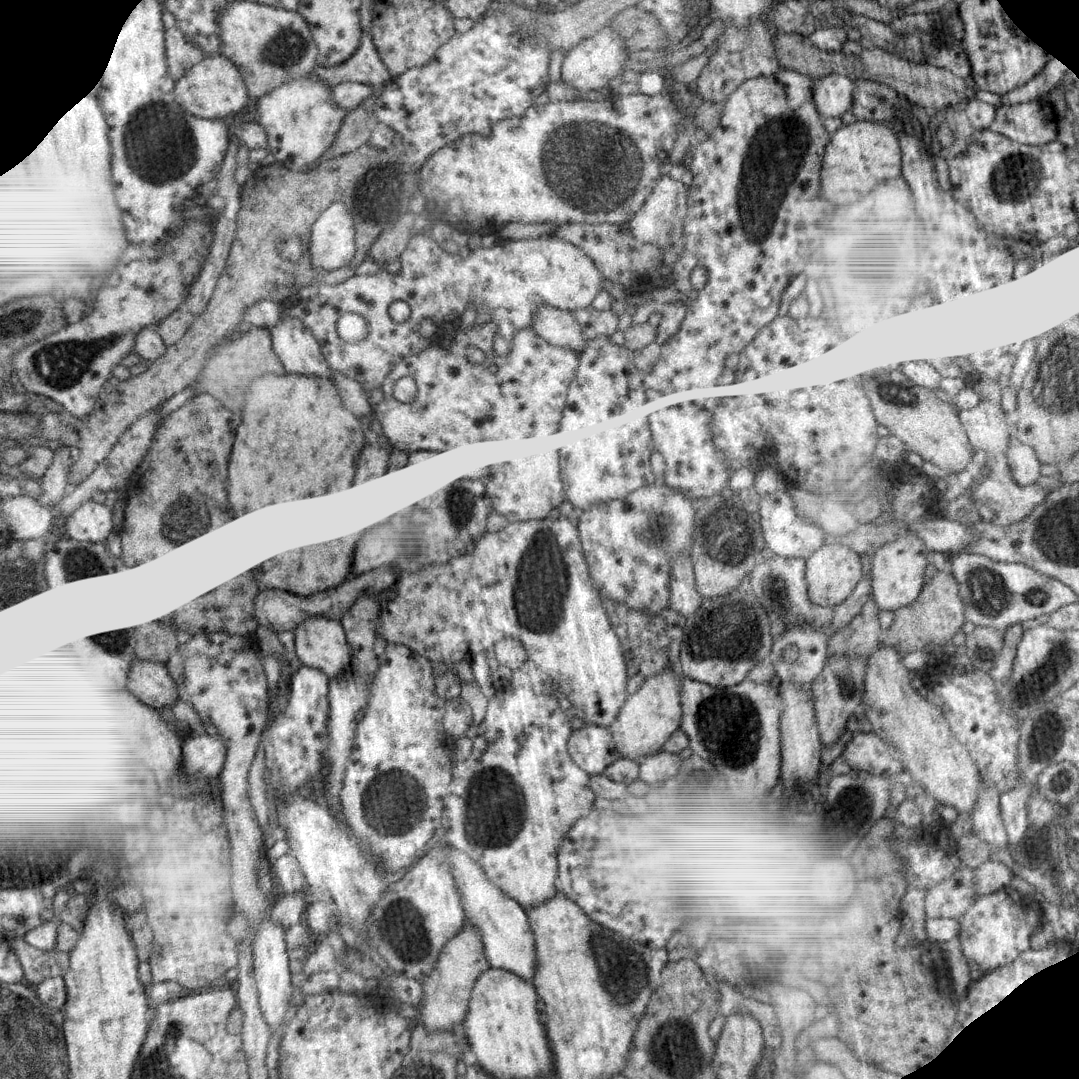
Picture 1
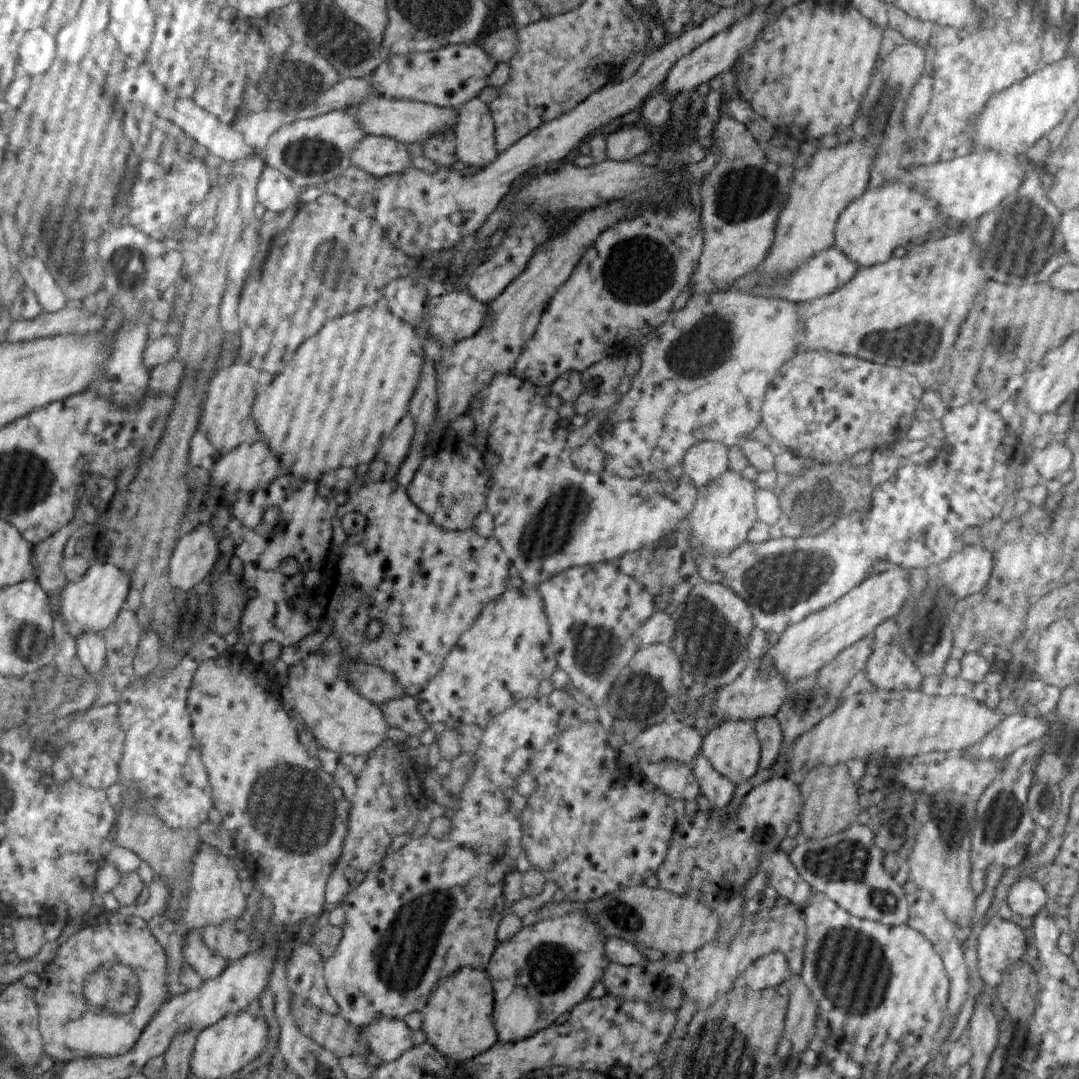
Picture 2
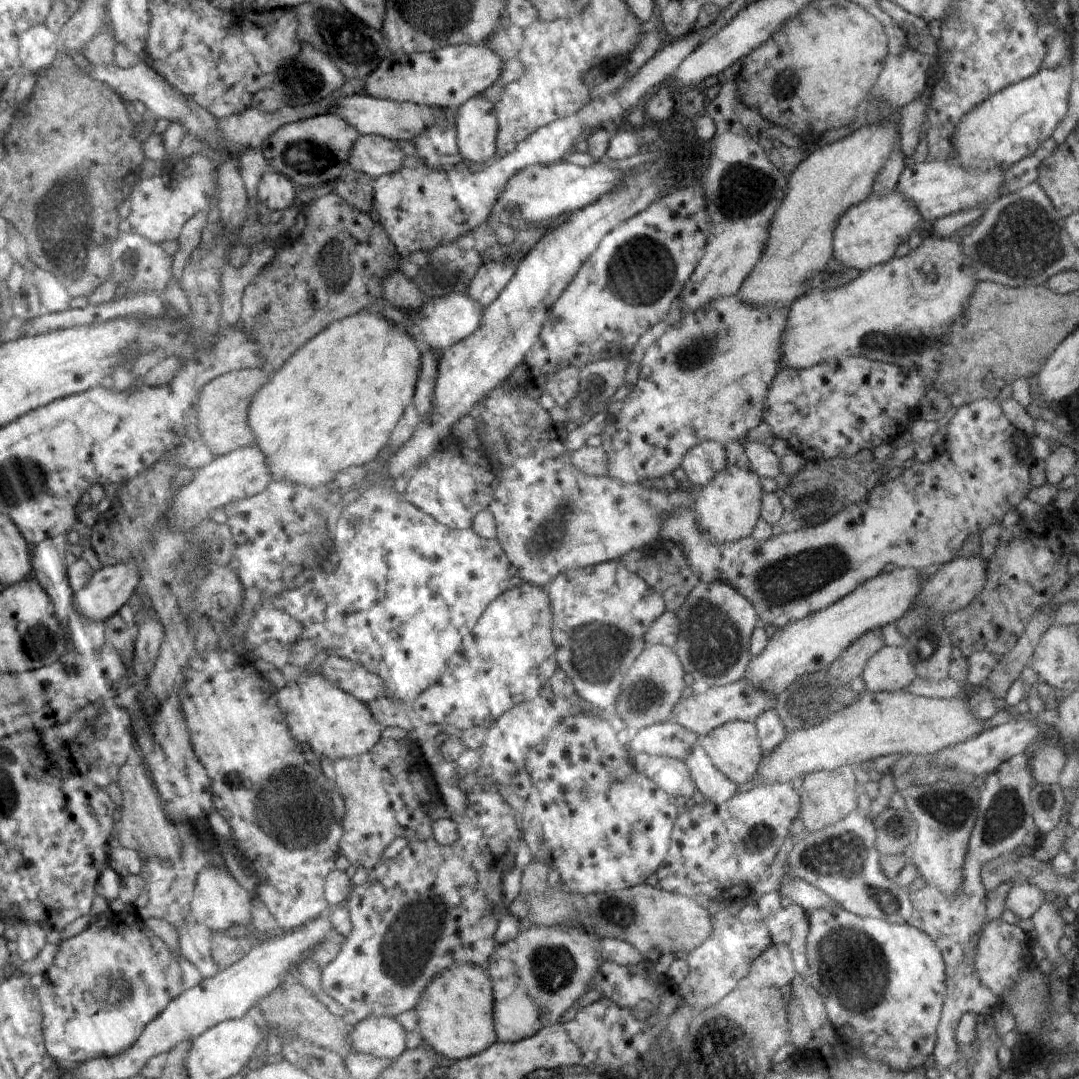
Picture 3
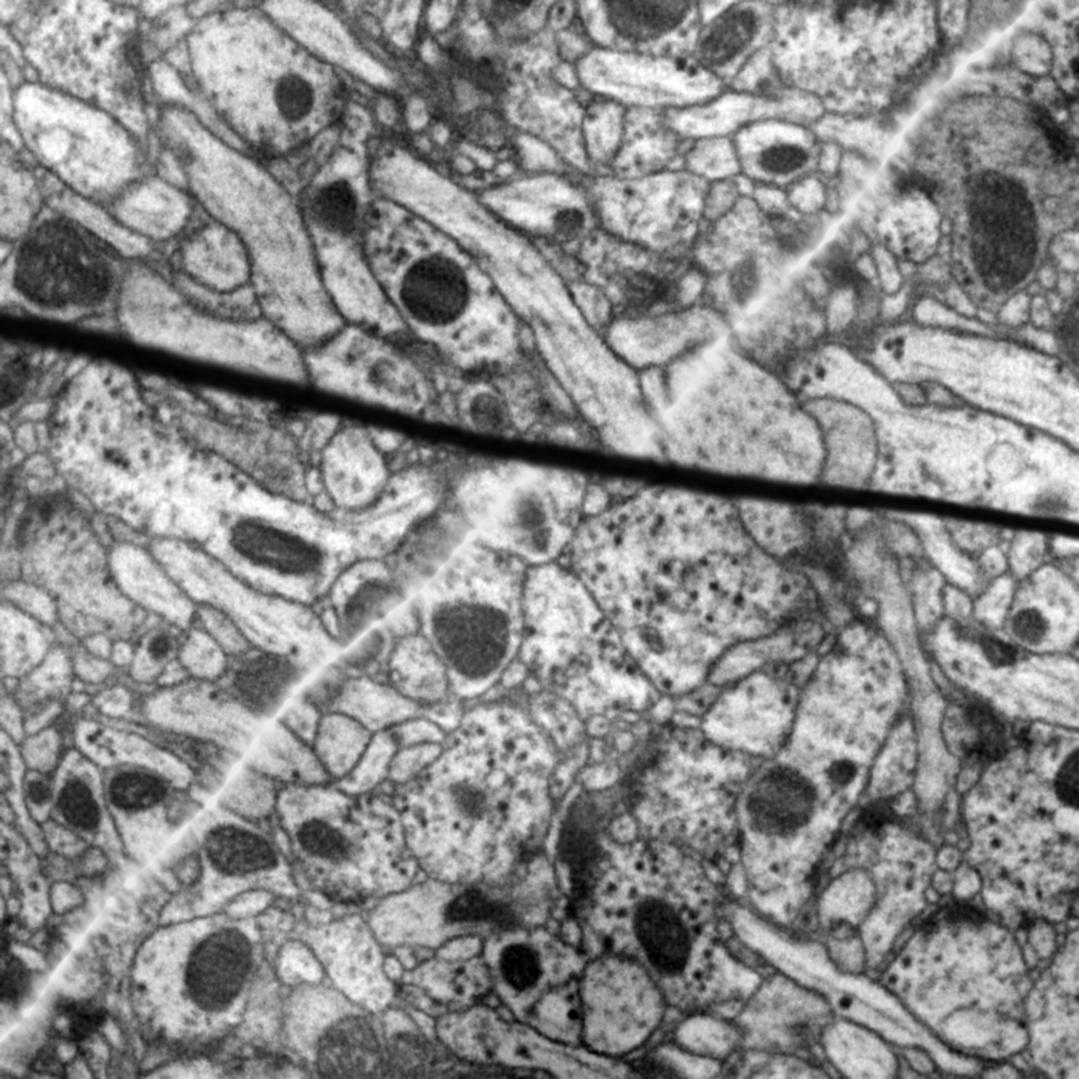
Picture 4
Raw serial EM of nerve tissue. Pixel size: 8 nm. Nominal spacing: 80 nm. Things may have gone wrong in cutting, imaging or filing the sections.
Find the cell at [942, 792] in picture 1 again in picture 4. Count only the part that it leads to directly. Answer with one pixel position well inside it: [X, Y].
[198, 709]

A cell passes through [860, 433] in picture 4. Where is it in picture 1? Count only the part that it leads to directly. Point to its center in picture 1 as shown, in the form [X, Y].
[231, 370]

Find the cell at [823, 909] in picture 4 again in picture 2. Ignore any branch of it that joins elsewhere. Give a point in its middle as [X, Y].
[215, 898]

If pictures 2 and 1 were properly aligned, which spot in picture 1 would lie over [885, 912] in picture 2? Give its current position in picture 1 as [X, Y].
[1050, 593]

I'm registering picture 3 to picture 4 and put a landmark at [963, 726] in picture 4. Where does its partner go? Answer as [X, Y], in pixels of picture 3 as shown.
[113, 738]

